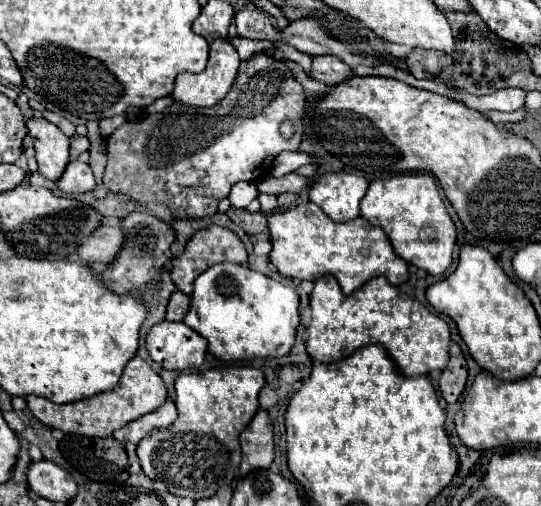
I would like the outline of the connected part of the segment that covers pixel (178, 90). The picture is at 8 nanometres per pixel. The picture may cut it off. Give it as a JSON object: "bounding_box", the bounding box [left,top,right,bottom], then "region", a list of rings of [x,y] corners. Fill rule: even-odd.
{"bounding_box":[173,40,239,108],"region":[[[215,40],[211,44],[211,50],[209,50],[209,62],[207,62],[207,68],[199,74],[189,74],[189,72],[183,72],[177,76],[177,82],[175,82],[175,90],[173,90],[173,100],[179,102],[179,104],[187,104],[187,106],[193,106],[193,108],[211,108],[215,106],[227,92],[229,88],[233,86],[235,82],[235,74],[237,74],[237,68],[239,68],[239,54],[237,50],[227,42],[227,40]]]}

